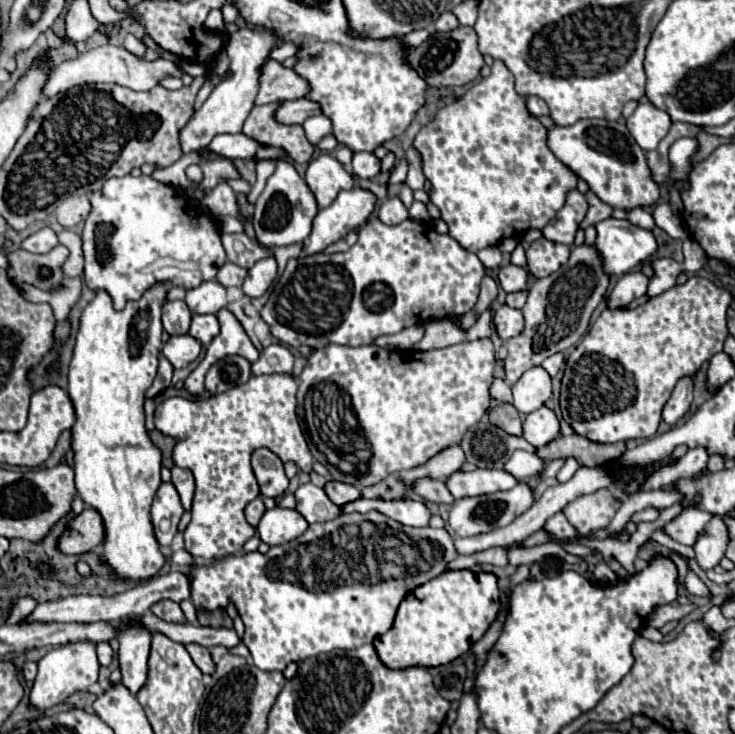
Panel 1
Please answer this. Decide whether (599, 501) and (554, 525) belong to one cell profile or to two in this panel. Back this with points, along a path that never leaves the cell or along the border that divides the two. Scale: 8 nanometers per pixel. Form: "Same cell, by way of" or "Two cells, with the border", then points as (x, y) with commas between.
Two cells, with the border (563, 512), (565, 514), (566, 520), (573, 527), (576, 527), (576, 530), (578, 531), (579, 535)

